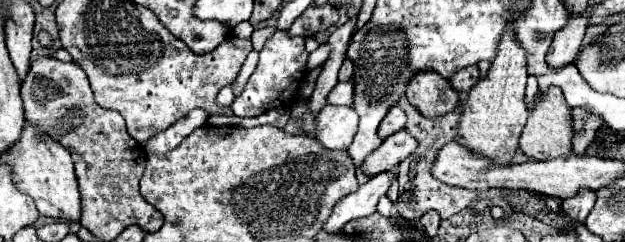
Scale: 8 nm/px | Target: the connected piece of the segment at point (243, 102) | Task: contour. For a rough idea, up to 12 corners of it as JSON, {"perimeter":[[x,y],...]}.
{"perimeter":[[276,31],[236,117],[290,107],[308,71],[304,37]]}

